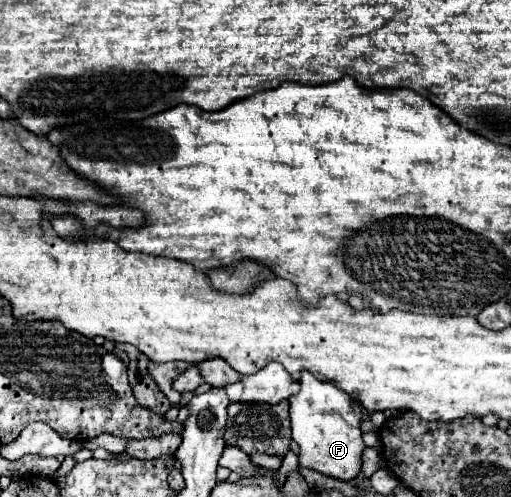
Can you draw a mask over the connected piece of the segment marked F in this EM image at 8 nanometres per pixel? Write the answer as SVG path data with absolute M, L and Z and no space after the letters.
M305 372L301 376L301 390L295 398L289 398L291 404L291 426L293 426L293 440L299 444L299 464L303 468L321 472L323 476L331 476L337 480L351 480L357 478L363 464L363 440L361 440L361 404L353 402L343 390L333 384L323 384L313 374Z

